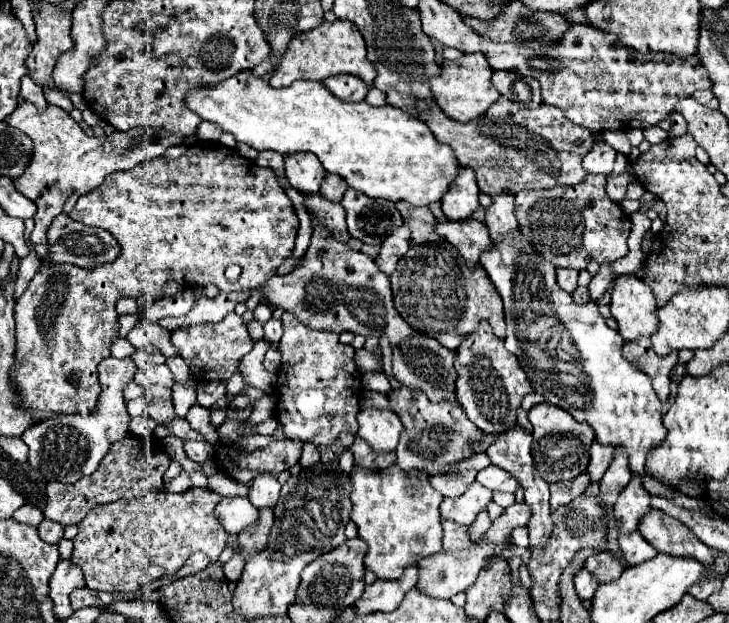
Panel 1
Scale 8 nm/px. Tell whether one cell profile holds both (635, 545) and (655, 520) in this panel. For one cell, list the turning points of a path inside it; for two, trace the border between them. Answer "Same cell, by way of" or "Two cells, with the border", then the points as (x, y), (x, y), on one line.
Two cells, with the border (638, 530), (642, 534), (642, 537), (644, 537), (644, 539), (648, 541), (648, 543), (652, 545), (652, 547), (656, 549), (656, 551), (659, 554)

